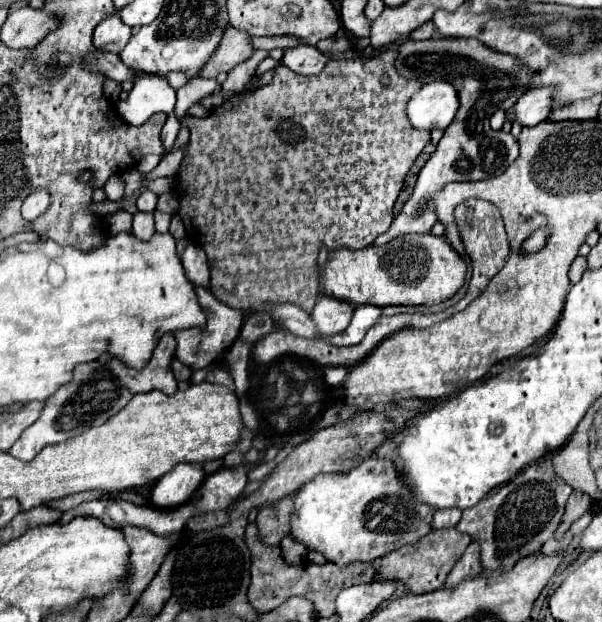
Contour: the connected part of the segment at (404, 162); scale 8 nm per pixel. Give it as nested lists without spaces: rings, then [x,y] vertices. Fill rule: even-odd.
[[[388,48],[376,56],[370,58],[354,58],[354,60],[332,60],[324,70],[316,76],[300,76],[292,72],[282,62],[274,68],[272,82],[254,90],[254,92],[242,92],[226,100],[222,106],[214,108],[208,118],[194,118],[186,116],[182,122],[190,128],[190,142],[186,148],[186,156],[178,170],[178,188],[176,194],[180,198],[180,218],[186,224],[188,238],[198,244],[206,256],[210,266],[210,292],[222,300],[224,304],[238,308],[238,310],[258,310],[264,302],[292,302],[304,308],[306,312],[312,310],[318,294],[318,280],[316,280],[316,260],[322,246],[328,246],[328,250],[334,250],[338,246],[350,246],[352,250],[364,248],[374,244],[374,240],[384,234],[392,224],[392,208],[394,202],[402,190],[404,178],[422,152],[422,148],[430,142],[430,132],[426,130],[414,130],[406,116],[406,102],[412,98],[414,92],[420,90],[418,80],[406,80],[402,78],[396,68],[396,48]],[[382,78],[388,78],[388,84],[382,84]]]

